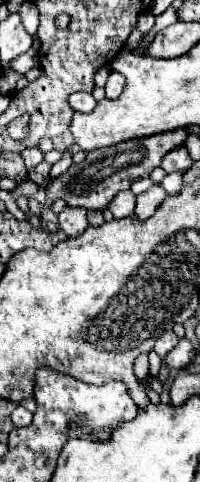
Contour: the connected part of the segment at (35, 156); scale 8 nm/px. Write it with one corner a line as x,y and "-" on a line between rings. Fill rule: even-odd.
27,148
27,150
23,150
23,152
21,152
21,156
23,156
23,160
25,160
25,166
27,166
27,168
37,166
37,164
41,164
41,162
43,162
43,154
41,154
41,150
39,150
39,148

